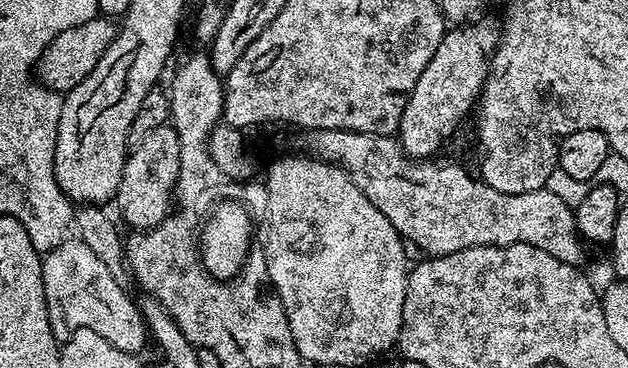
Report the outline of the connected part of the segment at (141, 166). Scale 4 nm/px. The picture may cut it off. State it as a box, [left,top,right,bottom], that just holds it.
[115,126,181,230]

